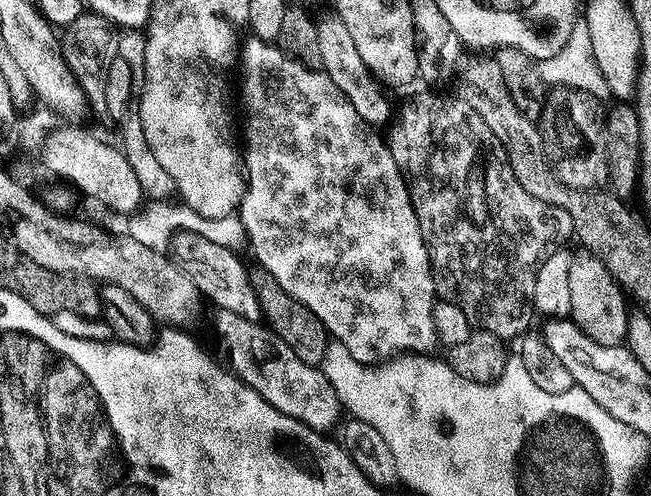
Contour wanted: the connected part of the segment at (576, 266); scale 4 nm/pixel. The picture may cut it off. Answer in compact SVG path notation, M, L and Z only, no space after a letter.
M577 251L571 262L570 288L571 320L586 335L594 338L598 346L623 345L627 338L627 324L630 315L629 297L606 264L590 251Z

